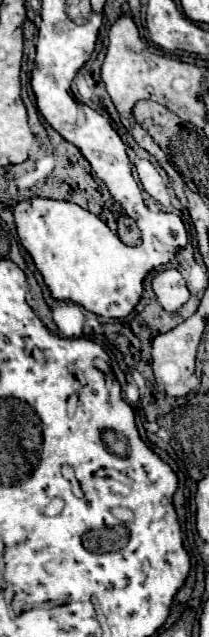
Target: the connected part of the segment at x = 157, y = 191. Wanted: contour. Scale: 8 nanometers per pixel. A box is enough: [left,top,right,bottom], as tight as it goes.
[136,159,170,207]

